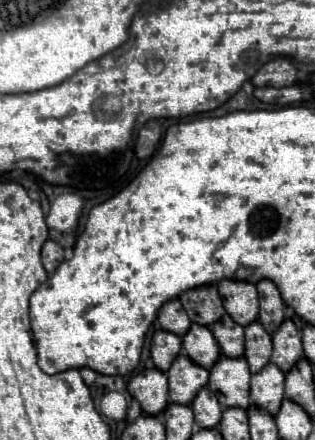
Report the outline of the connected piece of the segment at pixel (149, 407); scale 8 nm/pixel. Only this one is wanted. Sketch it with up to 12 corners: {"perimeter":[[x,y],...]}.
{"perimeter":[[147,368],[129,394],[155,416],[167,406],[167,376]]}

